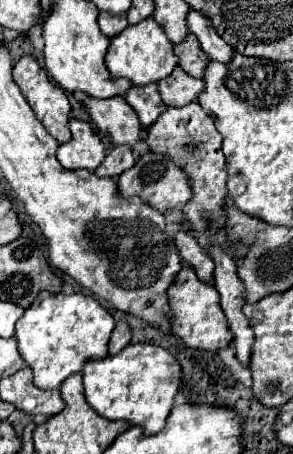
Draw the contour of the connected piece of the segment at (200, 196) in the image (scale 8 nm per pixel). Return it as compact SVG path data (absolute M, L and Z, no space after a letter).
M195 101L185 107L167 107L163 117L159 117L159 121L147 131L147 143L151 145L151 151L169 155L191 177L193 199L185 205L183 213L197 231L207 227L207 221L201 217L203 213L209 213L217 225L225 225L223 205L227 203L227 171L225 157L221 153L221 141L223 137L215 123Z

